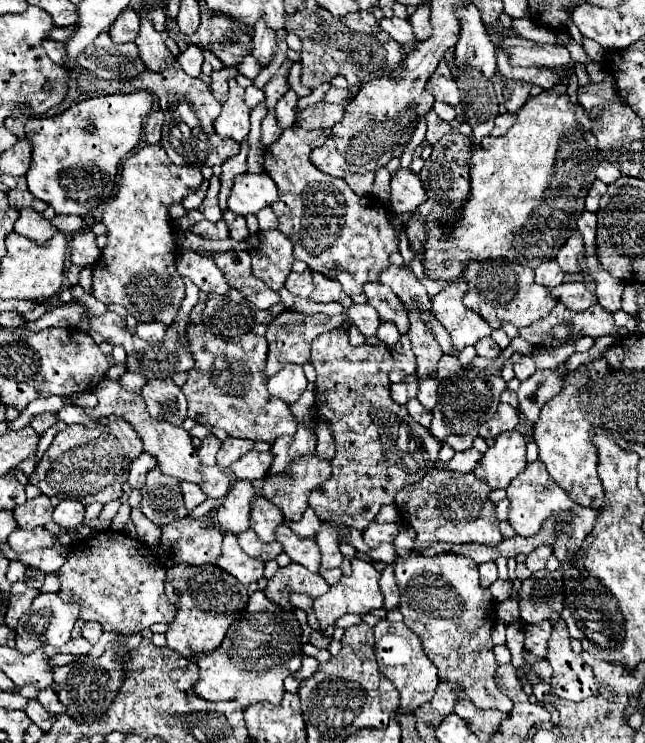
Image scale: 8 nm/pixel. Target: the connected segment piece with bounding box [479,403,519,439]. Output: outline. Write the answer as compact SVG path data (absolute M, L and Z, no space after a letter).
M499 403L499 409L497 409L495 417L481 425L479 435L485 437L485 439L497 437L497 433L501 433L501 431L515 429L517 421L519 421L519 411L515 407L511 407L511 405L507 405L507 403Z

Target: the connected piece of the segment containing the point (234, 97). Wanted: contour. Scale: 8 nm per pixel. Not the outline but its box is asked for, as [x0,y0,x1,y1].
[213,79,251,141]

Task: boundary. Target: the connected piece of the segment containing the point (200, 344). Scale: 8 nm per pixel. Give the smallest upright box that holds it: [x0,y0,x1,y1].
[181,323,297,441]

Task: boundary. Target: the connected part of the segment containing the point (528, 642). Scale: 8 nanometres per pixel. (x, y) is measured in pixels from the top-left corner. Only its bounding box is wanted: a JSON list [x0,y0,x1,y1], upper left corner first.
[525,621,551,659]

